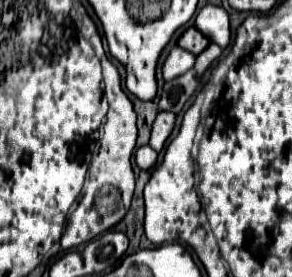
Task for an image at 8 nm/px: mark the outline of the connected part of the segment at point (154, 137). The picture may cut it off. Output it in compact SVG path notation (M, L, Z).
M159 112L155 124L153 124L153 132L151 132L151 142L149 146L155 152L161 152L161 148L165 146L165 140L171 136L175 128L175 114L173 112Z

